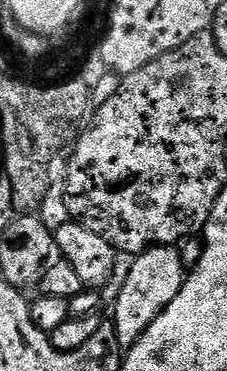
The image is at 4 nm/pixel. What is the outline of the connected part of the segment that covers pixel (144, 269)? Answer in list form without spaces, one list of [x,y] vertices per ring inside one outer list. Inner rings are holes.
[[[154,245],[153,248],[138,254],[135,261],[127,269],[127,278],[119,289],[119,298],[115,301],[115,334],[120,346],[130,347],[137,343],[141,335],[165,311],[165,307],[173,301],[181,291],[185,280],[183,257],[178,248],[169,245]]]

